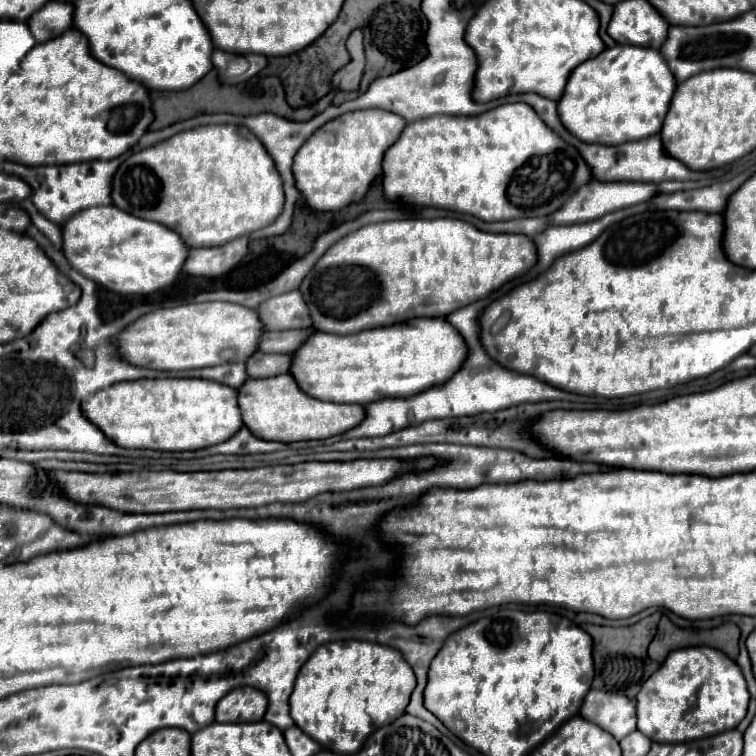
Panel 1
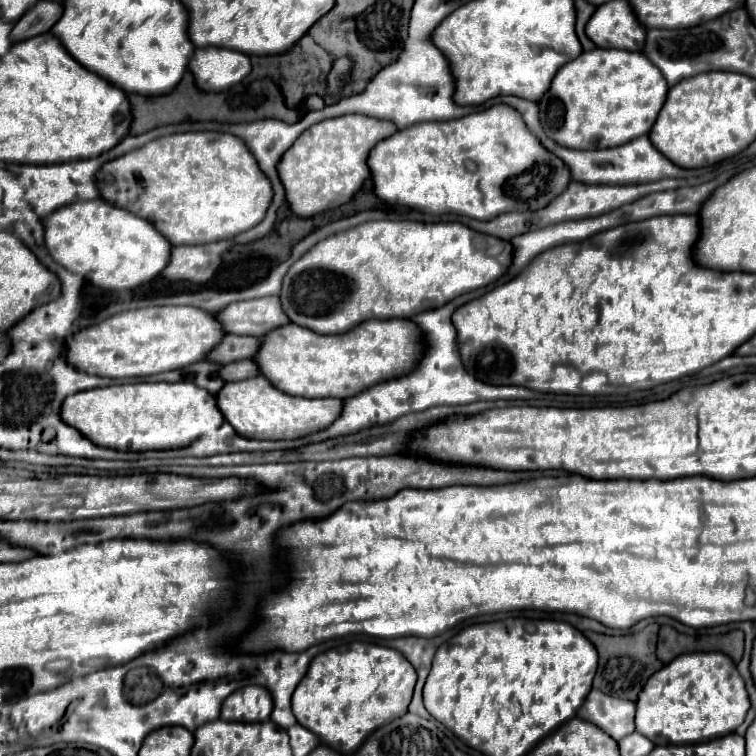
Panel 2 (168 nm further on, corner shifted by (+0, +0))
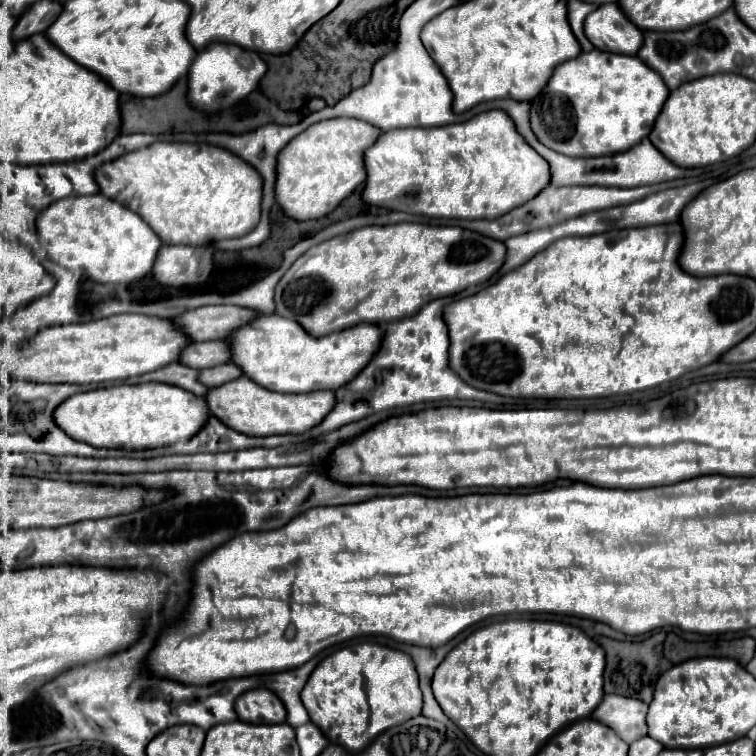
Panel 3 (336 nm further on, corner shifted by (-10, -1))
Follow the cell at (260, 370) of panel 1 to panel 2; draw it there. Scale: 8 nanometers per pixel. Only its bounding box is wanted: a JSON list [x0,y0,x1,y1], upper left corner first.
[221,359,259,381]

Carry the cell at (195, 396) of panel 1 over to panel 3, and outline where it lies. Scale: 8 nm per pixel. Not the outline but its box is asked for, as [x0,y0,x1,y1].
[53,382,207,450]

